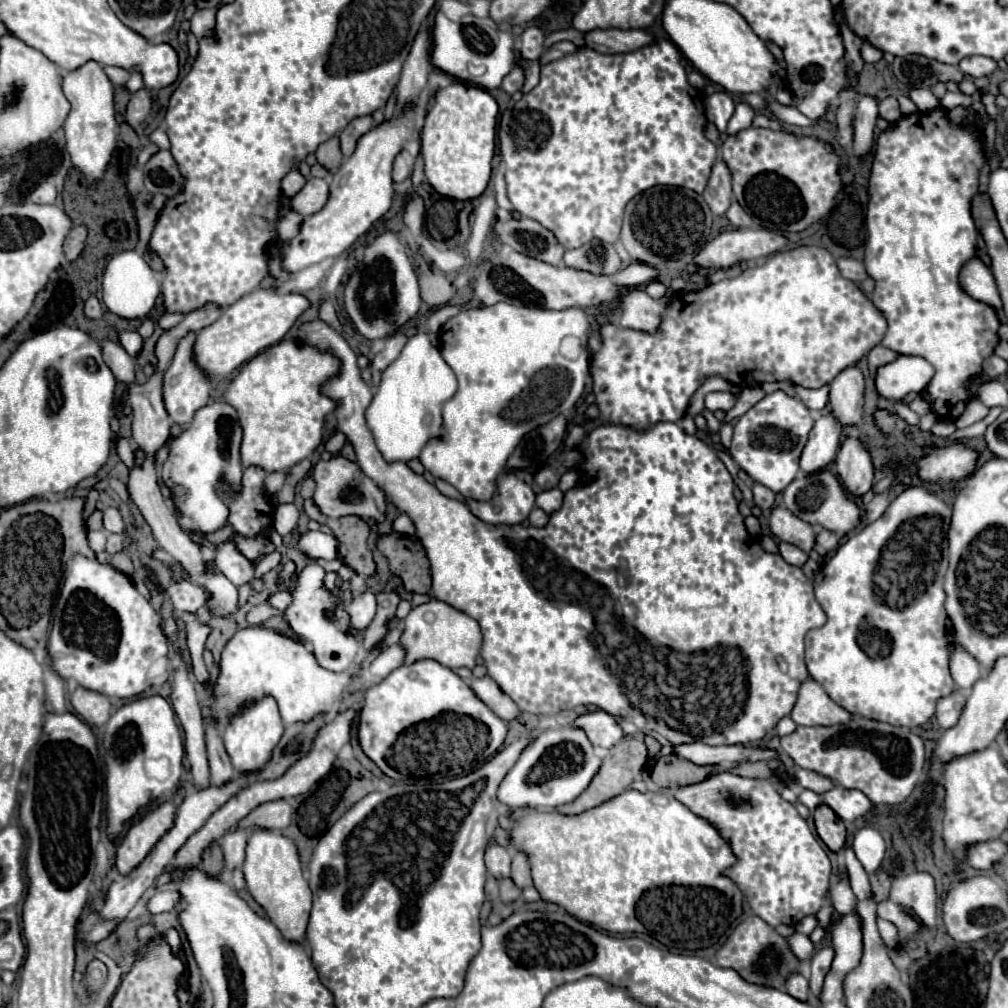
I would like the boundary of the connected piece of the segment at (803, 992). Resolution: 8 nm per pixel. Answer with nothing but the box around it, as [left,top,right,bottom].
[786,973,808,1001]

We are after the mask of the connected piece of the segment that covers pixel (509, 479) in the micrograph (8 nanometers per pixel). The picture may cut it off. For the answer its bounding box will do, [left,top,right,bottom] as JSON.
[468,473,536,525]

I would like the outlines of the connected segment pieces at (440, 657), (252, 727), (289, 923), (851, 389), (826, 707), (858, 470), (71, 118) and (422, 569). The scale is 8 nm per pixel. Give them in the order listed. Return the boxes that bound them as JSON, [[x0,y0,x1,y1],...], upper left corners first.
[[398,599,482,669],[224,697,284,777],[242,829,312,943],[830,367,864,427],[790,679,852,727],[836,437,874,497],[62,61,116,183],[376,535,430,593]]

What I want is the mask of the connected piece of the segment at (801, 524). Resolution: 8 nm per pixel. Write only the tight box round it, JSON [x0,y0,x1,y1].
[770,507,816,553]

